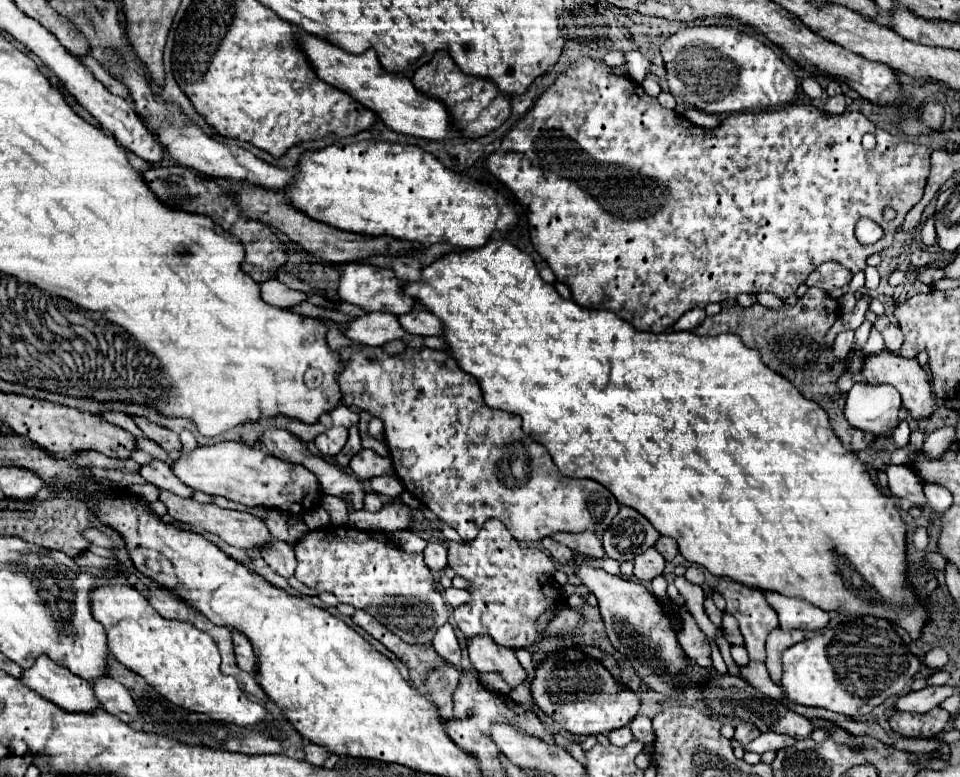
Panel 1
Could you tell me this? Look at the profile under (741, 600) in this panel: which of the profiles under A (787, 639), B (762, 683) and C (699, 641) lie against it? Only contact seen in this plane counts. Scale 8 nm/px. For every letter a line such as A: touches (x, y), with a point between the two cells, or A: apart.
A: touches (766, 642)
B: touches (757, 660)
C: apart

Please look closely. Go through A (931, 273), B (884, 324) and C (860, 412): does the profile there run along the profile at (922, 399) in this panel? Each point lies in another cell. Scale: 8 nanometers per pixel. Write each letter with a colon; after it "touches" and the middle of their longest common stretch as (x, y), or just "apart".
A: apart
B: touches (892, 352)
C: touches (891, 386)

